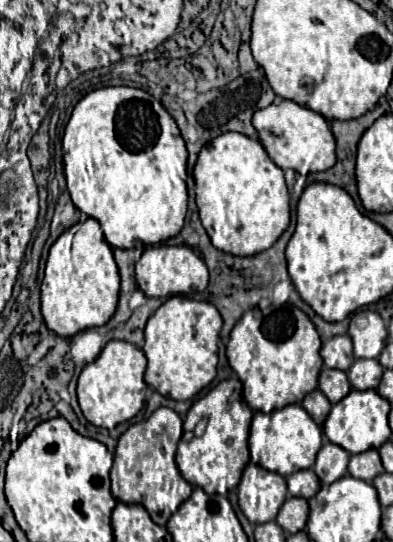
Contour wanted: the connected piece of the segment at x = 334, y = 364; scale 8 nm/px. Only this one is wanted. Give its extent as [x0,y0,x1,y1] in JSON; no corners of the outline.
[320,334,354,372]

